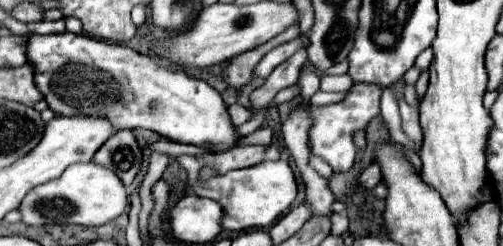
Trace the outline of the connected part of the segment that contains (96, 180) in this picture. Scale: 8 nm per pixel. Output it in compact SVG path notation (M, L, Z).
M87 162L83 166L69 166L61 178L51 180L43 186L35 186L31 194L23 198L19 204L21 220L31 226L45 224L81 224L81 226L103 226L127 208L127 192L123 182L111 174L111 170L103 170L101 166L93 166Z

